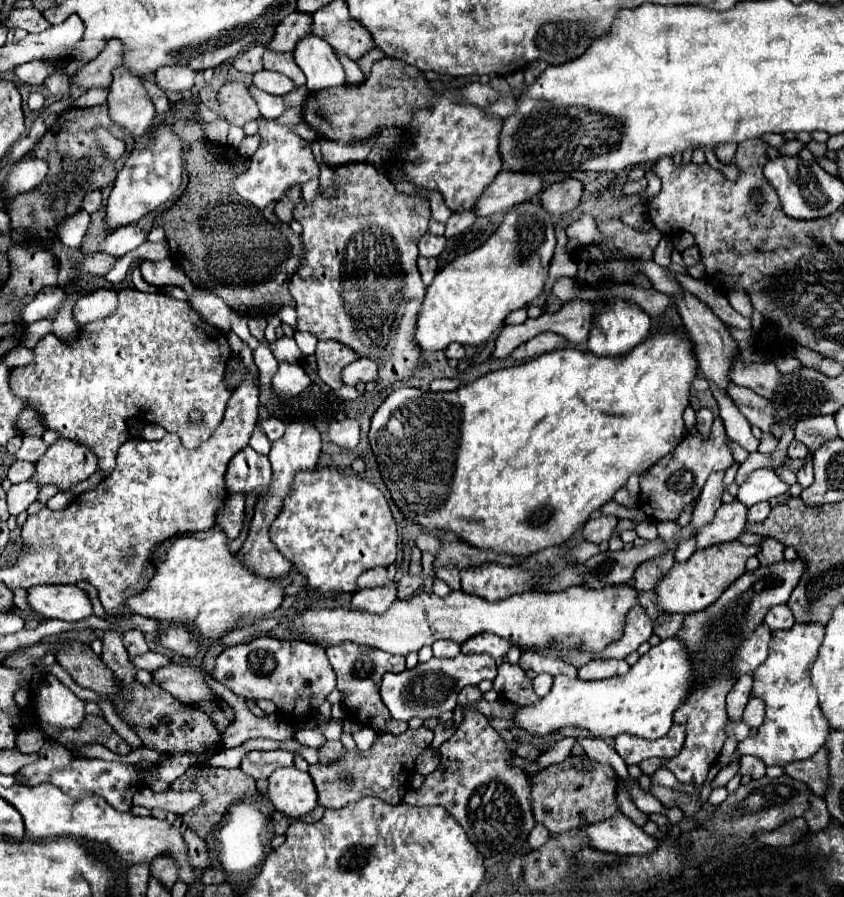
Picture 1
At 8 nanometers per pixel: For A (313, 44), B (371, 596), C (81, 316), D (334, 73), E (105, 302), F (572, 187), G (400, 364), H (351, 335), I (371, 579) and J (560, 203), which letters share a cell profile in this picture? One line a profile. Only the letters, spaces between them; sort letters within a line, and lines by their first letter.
A D
B
C E
F J
G H
I

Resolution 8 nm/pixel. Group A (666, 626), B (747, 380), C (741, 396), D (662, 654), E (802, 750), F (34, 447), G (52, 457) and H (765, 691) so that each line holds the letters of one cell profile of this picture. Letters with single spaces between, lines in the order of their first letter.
A
B
C
D
E H
F
G

